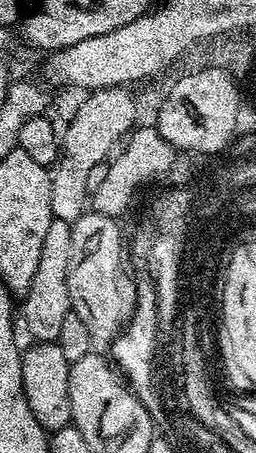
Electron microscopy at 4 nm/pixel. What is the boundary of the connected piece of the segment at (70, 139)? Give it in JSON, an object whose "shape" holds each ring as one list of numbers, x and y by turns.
{"shape":[[117,87,89,92,85,96,88,98,77,107,76,118,69,123,68,130,63,131,62,152,51,170,50,207,55,220,74,222,83,213,89,212,90,194,86,179,90,176,90,170,105,161,137,124,136,105,128,91,127,88]]}

